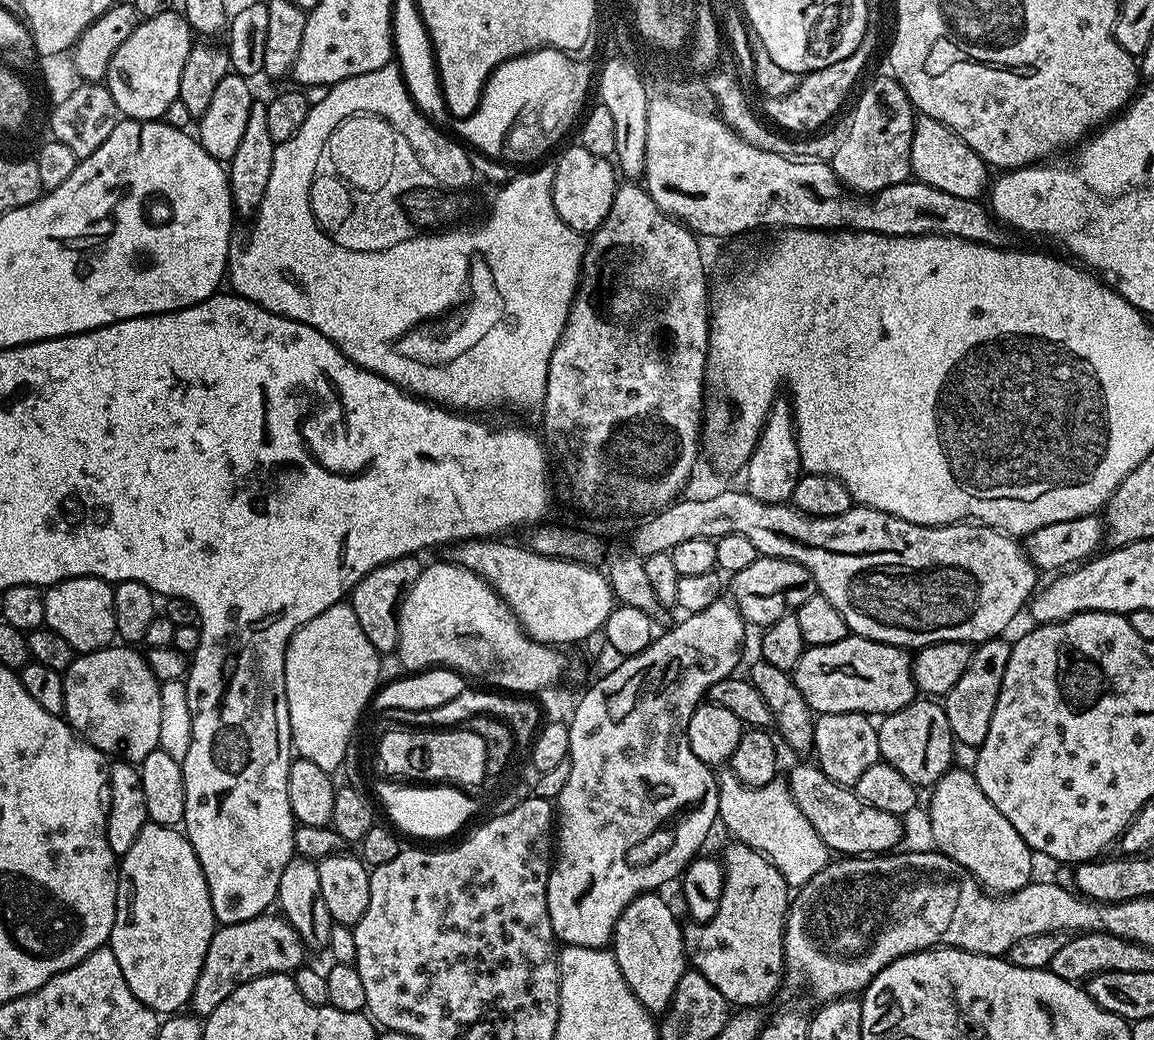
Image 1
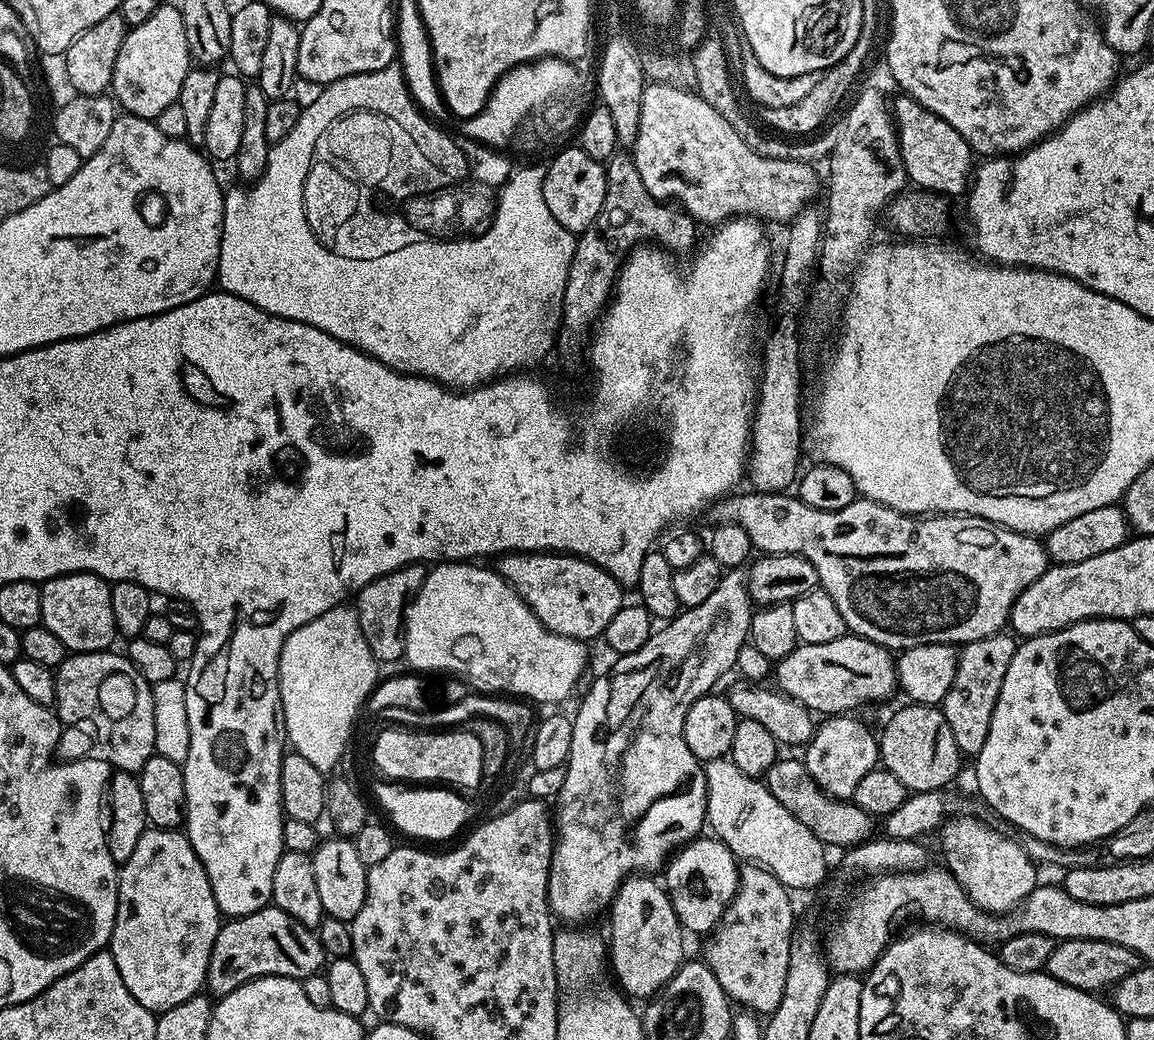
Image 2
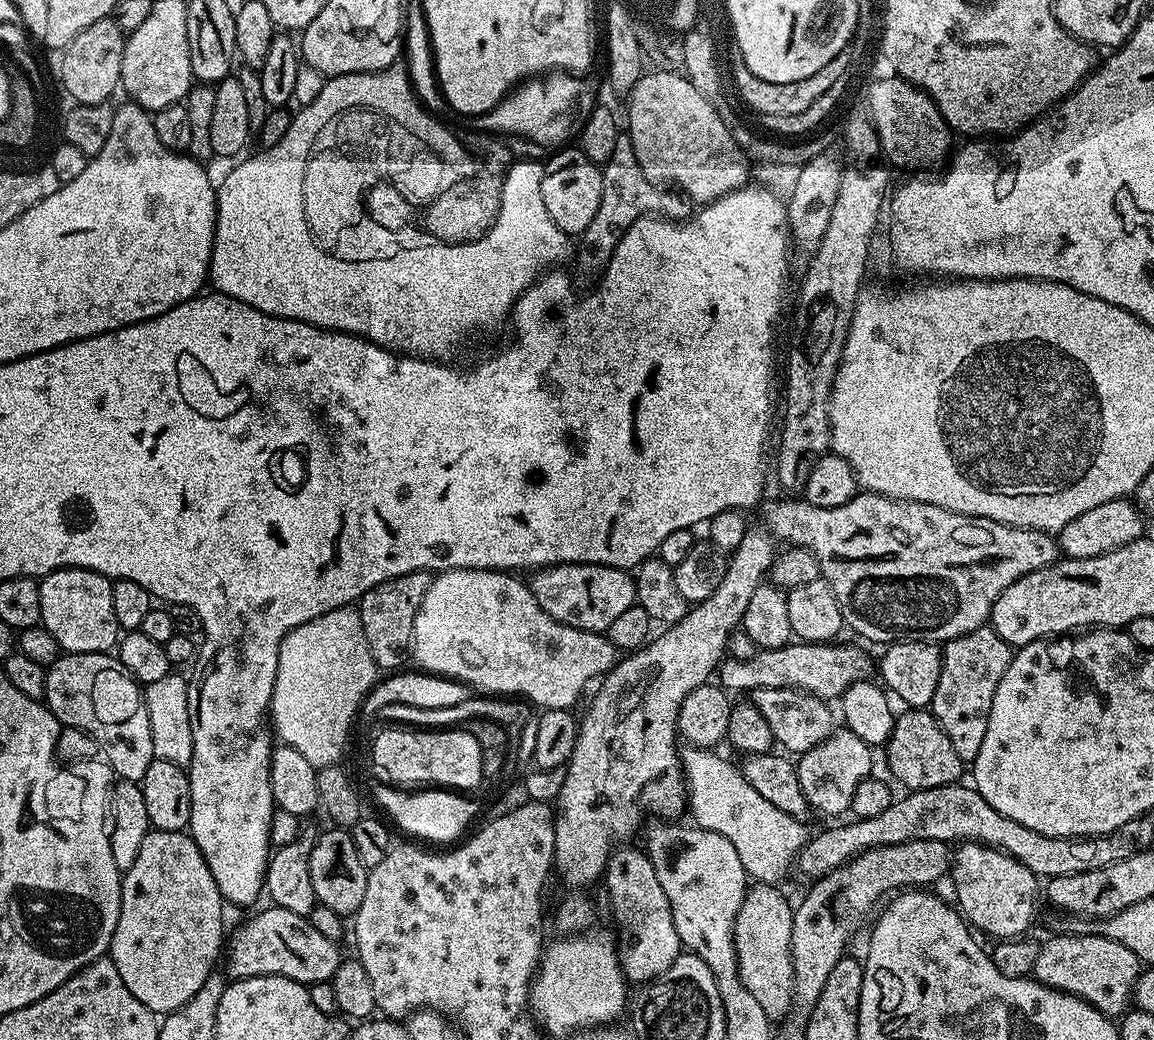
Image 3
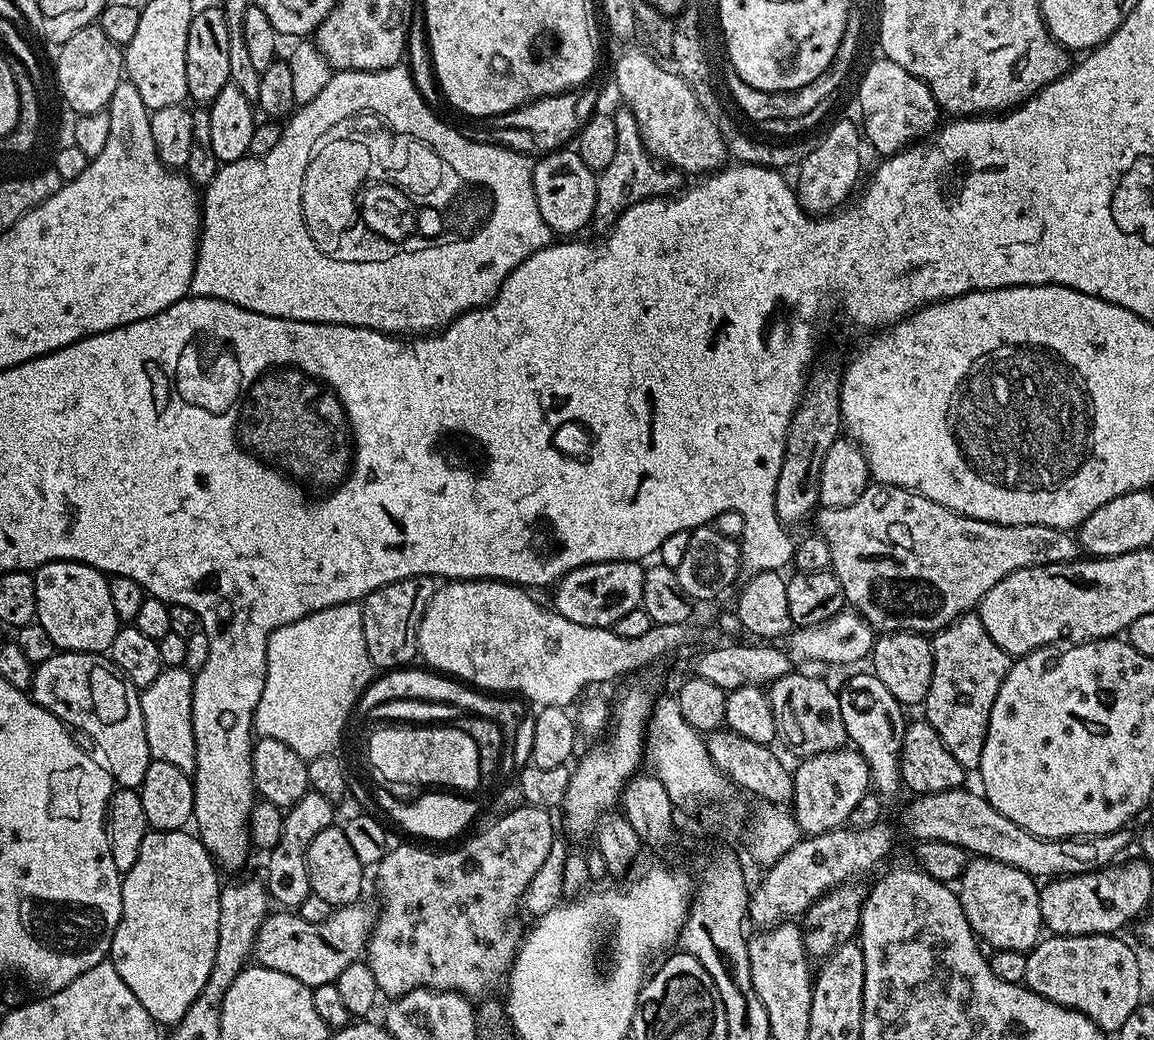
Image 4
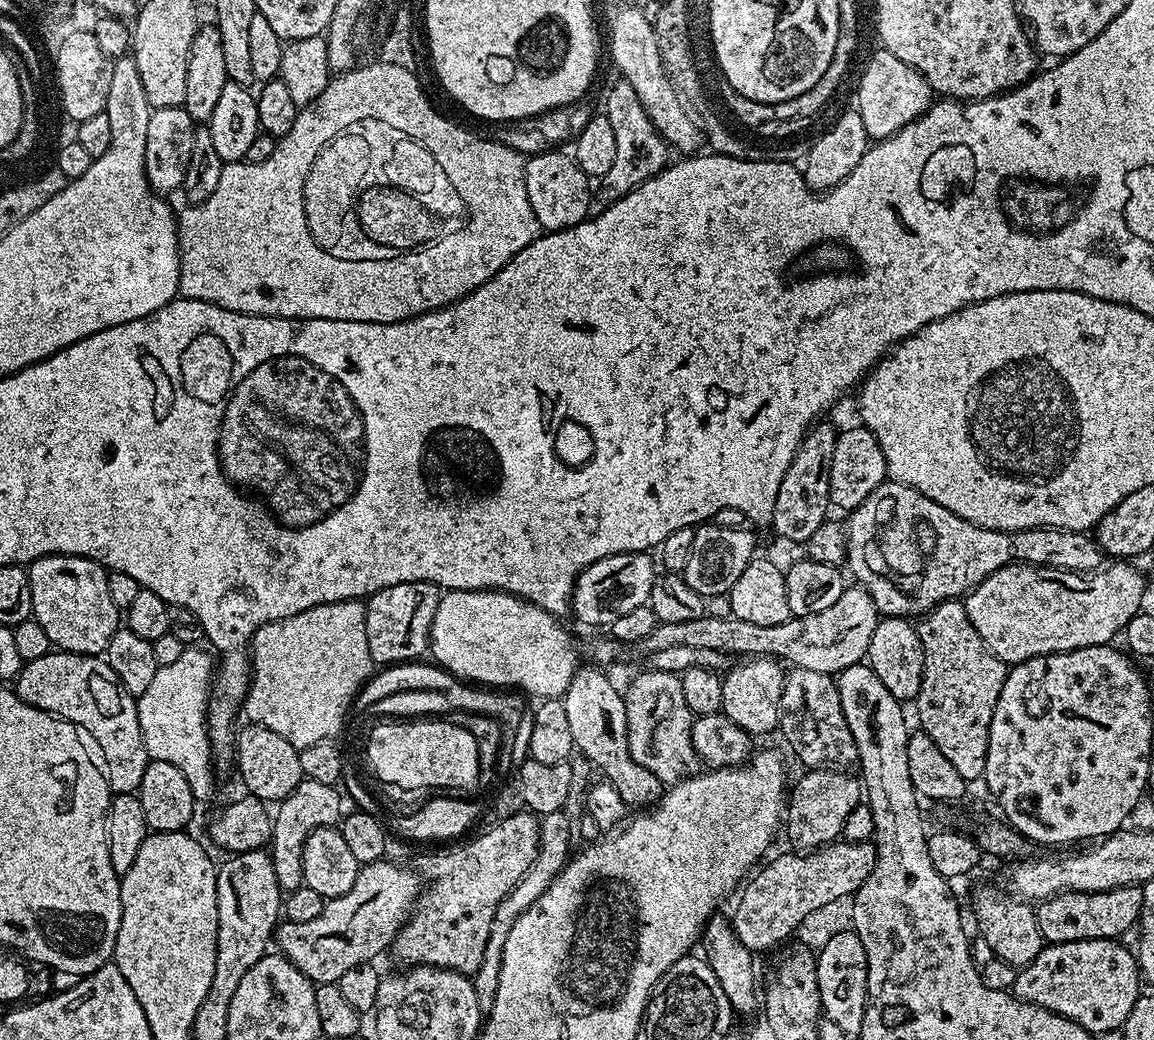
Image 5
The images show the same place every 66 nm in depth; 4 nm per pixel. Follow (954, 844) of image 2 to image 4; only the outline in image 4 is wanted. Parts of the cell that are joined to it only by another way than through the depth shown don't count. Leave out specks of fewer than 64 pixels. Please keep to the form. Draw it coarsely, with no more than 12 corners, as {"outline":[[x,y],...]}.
{"outline":[[969,859],[966,922],[989,949],[1027,954],[1044,919],[1038,884],[1006,862]]}

